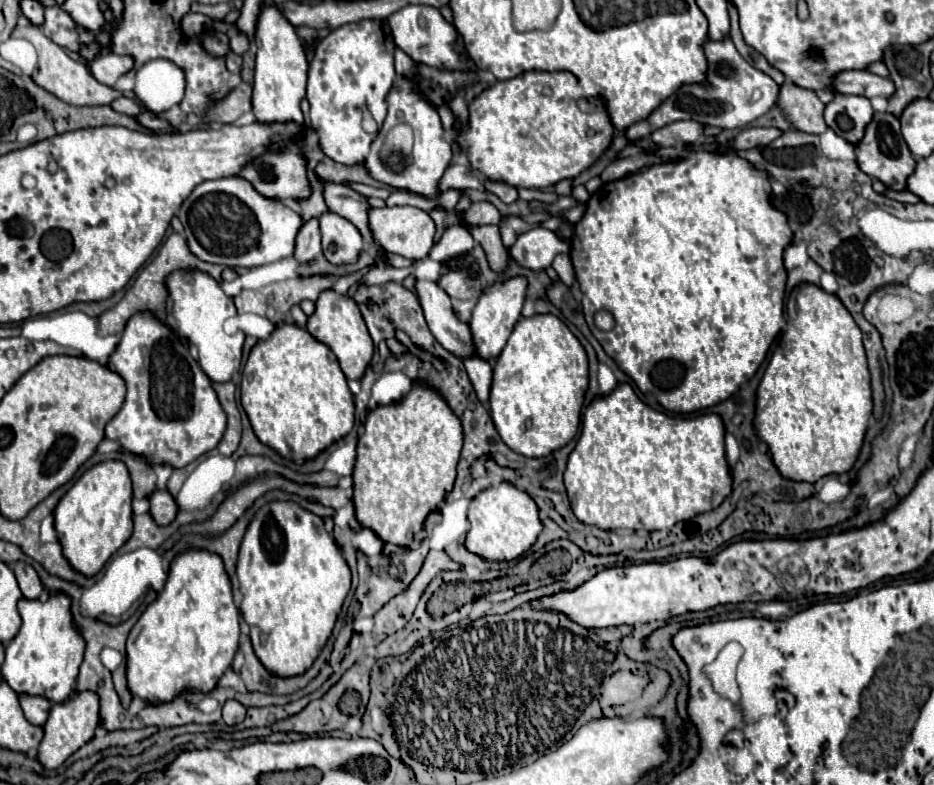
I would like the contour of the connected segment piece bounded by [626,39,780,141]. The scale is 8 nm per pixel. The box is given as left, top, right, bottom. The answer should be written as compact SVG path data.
M730 39L726 41L706 41L704 43L704 53L708 61L708 73L702 83L696 85L682 85L676 93L672 93L668 99L660 103L646 119L636 121L626 129L626 137L630 141L648 137L652 131L680 119L692 119L704 125L714 125L714 127L744 127L750 121L758 119L760 115L766 115L778 101L780 95L780 85L762 73L760 69L754 69L748 65L742 55L736 51L734 43Z

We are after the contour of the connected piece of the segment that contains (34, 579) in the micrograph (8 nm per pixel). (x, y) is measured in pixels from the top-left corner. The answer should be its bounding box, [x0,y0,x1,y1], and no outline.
[12,561,42,599]

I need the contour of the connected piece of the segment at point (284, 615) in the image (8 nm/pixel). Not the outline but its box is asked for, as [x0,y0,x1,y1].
[236,501,350,677]

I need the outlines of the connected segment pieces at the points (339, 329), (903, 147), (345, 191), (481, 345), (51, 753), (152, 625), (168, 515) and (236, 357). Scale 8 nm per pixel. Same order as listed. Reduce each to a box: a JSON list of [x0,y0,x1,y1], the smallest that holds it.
[[306,289,374,379],[854,111,916,191],[322,181,372,241],[470,275,528,359],[38,691,100,769],[126,549,240,703],[150,489,178,525],[166,271,244,381]]

